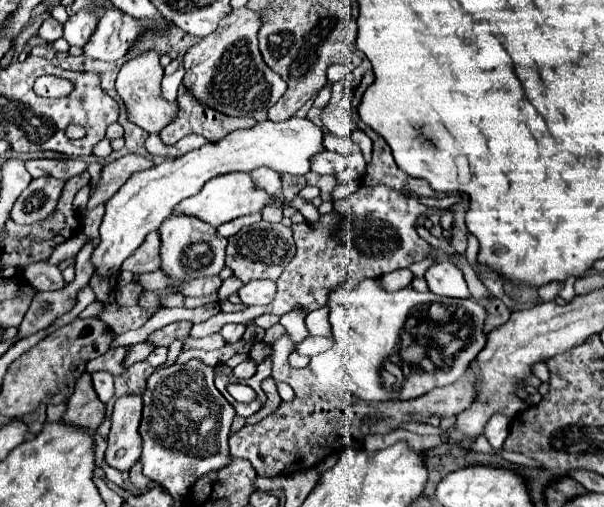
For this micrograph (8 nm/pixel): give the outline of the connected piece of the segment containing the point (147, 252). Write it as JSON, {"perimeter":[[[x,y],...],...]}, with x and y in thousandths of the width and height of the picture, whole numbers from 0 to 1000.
{"perimeter":[[[253,456],[240,467],[233,487],[204,519],[200,531],[220,535],[224,542],[237,542],[237,538],[260,535],[263,523],[267,523],[267,511],[263,511],[263,460]]]}

